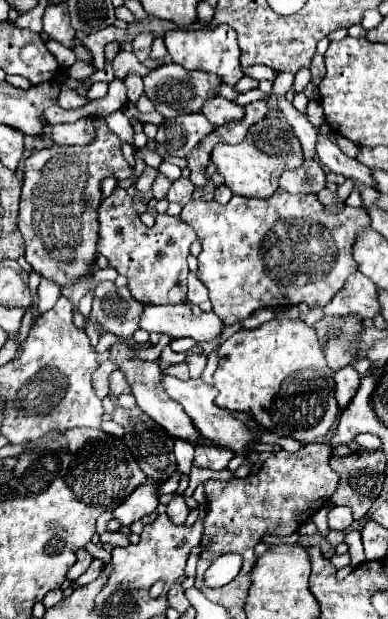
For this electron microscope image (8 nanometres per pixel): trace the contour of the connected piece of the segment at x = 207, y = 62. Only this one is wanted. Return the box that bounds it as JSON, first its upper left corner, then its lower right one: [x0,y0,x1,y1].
[164,26,244,86]

